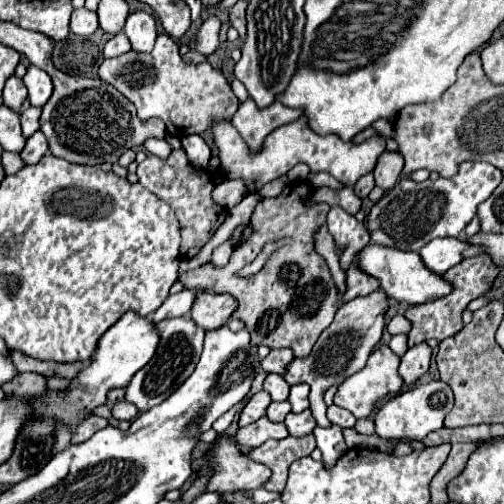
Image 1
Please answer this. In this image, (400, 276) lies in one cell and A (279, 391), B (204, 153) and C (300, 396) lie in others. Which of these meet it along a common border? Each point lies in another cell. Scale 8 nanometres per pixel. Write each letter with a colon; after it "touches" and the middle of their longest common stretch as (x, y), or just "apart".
A: apart
B: apart
C: apart

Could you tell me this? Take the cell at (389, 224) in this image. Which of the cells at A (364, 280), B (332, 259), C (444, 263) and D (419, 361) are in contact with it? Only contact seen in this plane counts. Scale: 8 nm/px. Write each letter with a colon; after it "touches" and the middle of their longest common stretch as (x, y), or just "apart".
A: apart
B: apart
C: touches (438, 238)
D: apart

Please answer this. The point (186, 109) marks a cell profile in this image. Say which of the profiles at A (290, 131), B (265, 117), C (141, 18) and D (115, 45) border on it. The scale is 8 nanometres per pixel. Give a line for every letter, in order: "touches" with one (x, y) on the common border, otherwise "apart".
A: touches (220, 121)
B: touches (235, 111)
C: touches (150, 50)
D: touches (118, 55)

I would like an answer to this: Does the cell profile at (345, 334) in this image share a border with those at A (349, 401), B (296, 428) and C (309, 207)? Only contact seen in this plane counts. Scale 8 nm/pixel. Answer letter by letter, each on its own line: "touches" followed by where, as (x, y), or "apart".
A: touches (361, 369)
B: touches (312, 416)
C: touches (320, 334)

